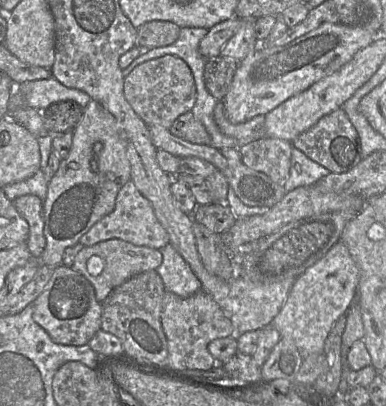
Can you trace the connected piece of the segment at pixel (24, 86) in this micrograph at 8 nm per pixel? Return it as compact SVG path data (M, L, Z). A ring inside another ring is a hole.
M53 76L48 79L16 84L16 88L22 91L24 105L41 112L61 101L74 101L84 109L92 100L87 93L66 87Z

